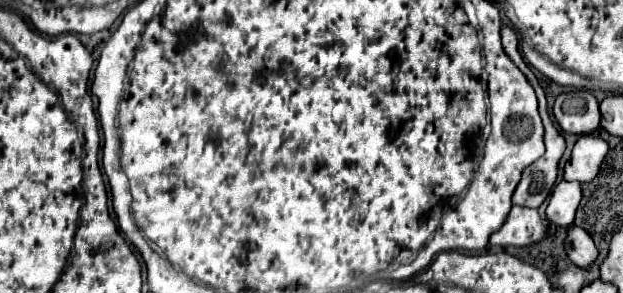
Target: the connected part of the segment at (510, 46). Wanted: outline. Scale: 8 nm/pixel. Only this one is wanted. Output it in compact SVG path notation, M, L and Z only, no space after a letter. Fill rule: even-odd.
M509 27L501 29L501 43L503 43L503 49L509 55L509 59L523 71L523 75L533 75L533 71L529 69L529 65L523 61L521 53L519 53L519 41L517 41L517 35L513 33L513 29L509 29Z

